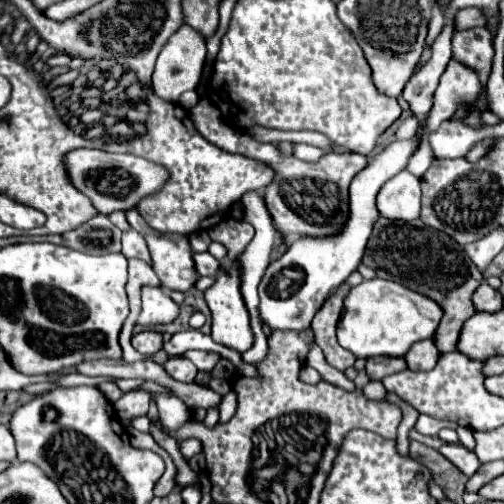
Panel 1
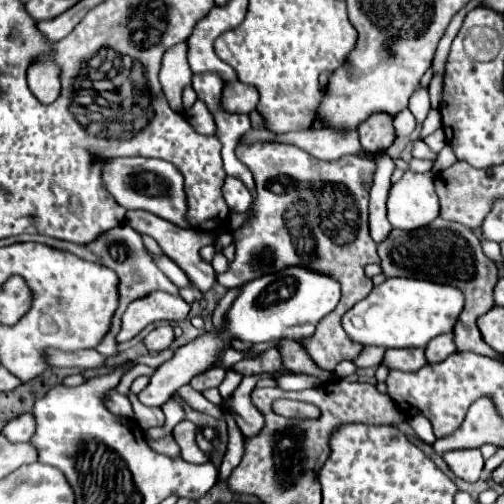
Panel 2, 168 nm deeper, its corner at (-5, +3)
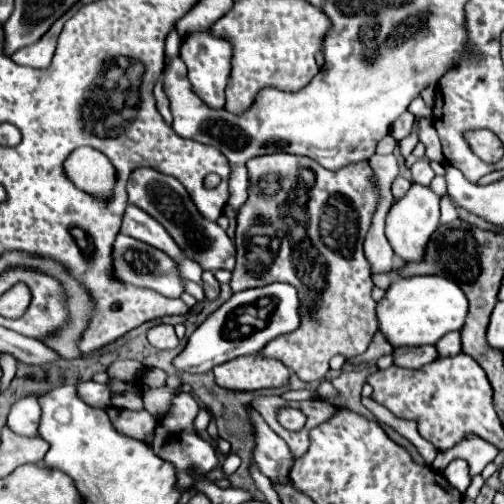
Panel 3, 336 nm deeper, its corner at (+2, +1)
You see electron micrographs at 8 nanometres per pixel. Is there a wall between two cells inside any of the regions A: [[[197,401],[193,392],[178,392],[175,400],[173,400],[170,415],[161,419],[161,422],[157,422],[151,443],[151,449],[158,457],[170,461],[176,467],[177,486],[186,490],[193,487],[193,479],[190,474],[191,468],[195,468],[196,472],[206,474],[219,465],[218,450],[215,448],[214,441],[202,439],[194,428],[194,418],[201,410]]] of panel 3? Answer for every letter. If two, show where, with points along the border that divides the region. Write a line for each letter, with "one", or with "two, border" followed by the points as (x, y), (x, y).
A: one

